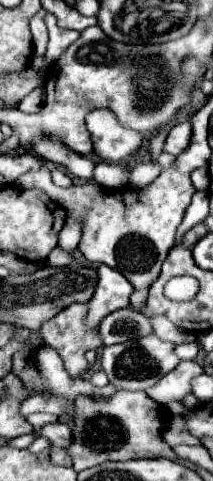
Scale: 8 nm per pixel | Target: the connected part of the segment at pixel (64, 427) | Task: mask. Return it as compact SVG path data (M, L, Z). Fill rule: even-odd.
M61 421L51 423L51 425L45 425L39 431L39 435L47 437L51 441L51 445L63 447L63 449L67 449L73 443L73 431L71 431L71 427L67 423L61 423Z

